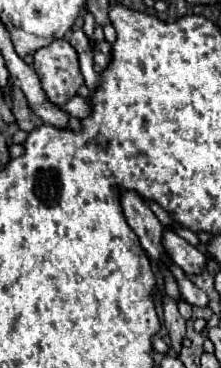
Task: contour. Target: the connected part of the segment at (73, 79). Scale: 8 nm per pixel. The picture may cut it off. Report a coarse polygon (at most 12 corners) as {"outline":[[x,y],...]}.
{"outline":[[66,39],[34,53],[34,71],[60,107],[84,85]]}

